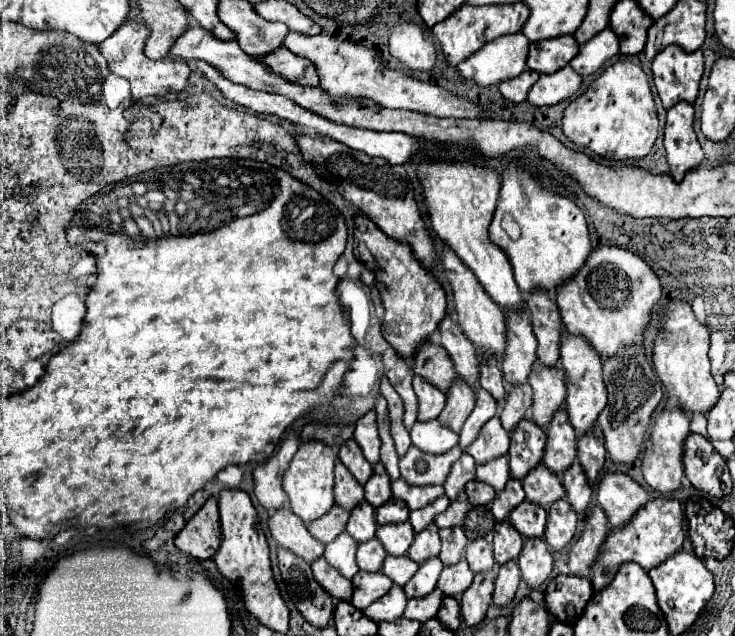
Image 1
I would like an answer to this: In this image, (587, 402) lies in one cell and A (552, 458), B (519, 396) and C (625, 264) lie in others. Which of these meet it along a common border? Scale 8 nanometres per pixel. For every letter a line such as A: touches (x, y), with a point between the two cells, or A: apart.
A: touches (569, 421)
B: apart
C: touches (585, 342)

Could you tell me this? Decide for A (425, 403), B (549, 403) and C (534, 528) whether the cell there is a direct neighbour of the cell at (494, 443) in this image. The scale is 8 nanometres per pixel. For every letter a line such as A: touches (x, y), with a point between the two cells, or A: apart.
A: apart
B: apart
C: apart

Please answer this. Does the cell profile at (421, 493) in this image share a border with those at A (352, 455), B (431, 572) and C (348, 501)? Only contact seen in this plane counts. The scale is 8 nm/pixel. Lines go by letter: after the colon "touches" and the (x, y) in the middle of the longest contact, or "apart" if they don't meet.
A: apart
B: apart
C: apart

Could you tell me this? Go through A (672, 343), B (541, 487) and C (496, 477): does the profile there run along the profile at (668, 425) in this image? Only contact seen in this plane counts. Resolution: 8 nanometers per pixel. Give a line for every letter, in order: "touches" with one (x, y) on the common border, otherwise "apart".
A: touches (682, 411)
B: apart
C: apart

